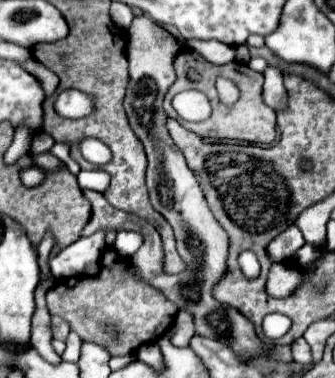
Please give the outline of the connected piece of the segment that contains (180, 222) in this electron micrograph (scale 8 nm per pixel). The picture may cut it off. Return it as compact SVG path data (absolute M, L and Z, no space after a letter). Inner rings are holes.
M135 16L131 26L129 26L129 38L127 38L127 58L129 58L129 74L131 74L131 80L129 80L129 86L127 86L127 96L125 96L125 112L127 112L127 118L129 118L129 124L135 132L135 136L143 142L145 146L145 152L147 152L147 160L149 160L149 166L147 166L147 188L149 188L149 194L151 194L151 204L153 208L165 216L165 220L171 224L173 232L175 232L175 238L177 238L177 250L179 254L183 256L183 260L187 262L187 270L181 272L181 274L167 274L163 272L163 262L161 262L161 256L159 256L159 250L161 250L161 240L159 240L159 232L143 218L135 216L135 214L127 214L123 210L115 210L107 198L102 193L83 190L83 196L85 196L91 203L91 218L86 226L81 231L81 237L87 237L103 230L109 231L109 228L115 228L116 232L119 230L135 230L143 236L143 246L137 250L135 256L131 256L131 264L137 268L139 276L151 284L153 288L161 290L171 302L177 302L179 308L185 308L193 314L195 318L195 328L197 328L197 334L199 336L211 336L211 338L217 338L219 342L225 342L229 344L235 352L239 352L239 356L243 358L243 362L247 362L253 354L259 354L259 352L267 352L261 344L265 342L257 342L257 334L255 334L255 326L249 318L245 318L243 314L239 314L239 310L233 310L231 306L227 304L221 304L217 302L213 296L211 296L211 290L213 286L217 284L217 278L225 272L225 262L227 262L227 246L229 246L229 240L227 240L227 234L225 230L219 226L219 222L213 218L209 206L207 206L207 200L193 176L193 172L189 170L181 150L173 144L167 128L165 128L165 120L167 120L167 114L163 110L163 98L169 90L169 86L175 82L175 70L173 70L173 60L179 52L179 44L177 40L173 38L171 32L167 32L163 26L159 26L157 22L153 22L151 18L147 16Z

